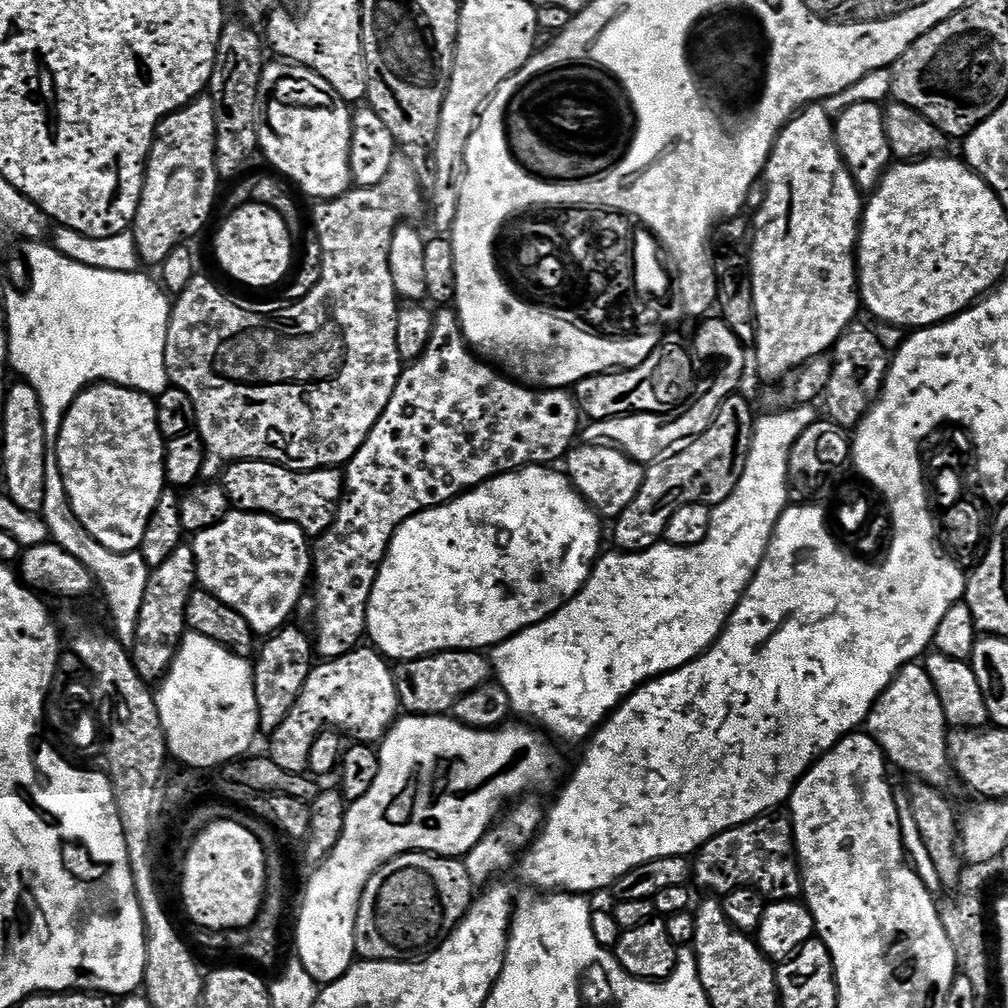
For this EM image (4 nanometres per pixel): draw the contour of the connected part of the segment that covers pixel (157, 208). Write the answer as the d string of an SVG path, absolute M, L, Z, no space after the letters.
M205 94L197 96L196 99L188 101L185 108L180 108L177 112L171 112L169 116L164 117L164 121L156 126L156 138L151 141L150 151L148 153L148 166L144 169L144 178L140 190L140 205L136 211L136 219L130 229L136 238L137 254L139 259L146 265L159 266L179 244L191 241L191 236L196 236L208 224L208 219L212 216L212 207L216 204L216 187L222 184L222 177L216 173L216 107L212 101L211 95Z

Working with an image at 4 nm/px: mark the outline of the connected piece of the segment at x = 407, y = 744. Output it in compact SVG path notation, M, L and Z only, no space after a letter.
M404 714L384 735L378 745L380 761L374 786L370 786L370 791L362 794L362 798L348 804L342 838L338 838L338 846L330 850L328 857L311 869L312 877L300 900L294 956L302 962L302 966L306 966L310 978L314 978L317 985L332 984L352 968L357 959L354 926L358 922L362 890L366 890L366 882L370 882L370 878L374 878L374 874L386 866L386 862L407 852L433 852L435 856L463 858L470 849L478 846L480 839L496 824L506 806L529 794L536 794L532 792L544 792L547 788L557 787L556 767L560 764L560 756L555 748L557 745L543 731L527 723L512 723L505 723L498 728L471 728L455 720L451 714Z

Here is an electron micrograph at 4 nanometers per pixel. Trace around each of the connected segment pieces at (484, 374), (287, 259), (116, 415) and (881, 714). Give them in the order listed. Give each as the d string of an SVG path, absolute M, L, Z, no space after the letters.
M437 307L430 346L426 346L419 360L411 361L401 371L394 394L390 394L390 402L382 410L382 418L374 422L374 430L370 430L358 454L346 465L344 495L336 505L336 519L323 534L315 537L311 549L314 584L316 580L315 655L333 660L361 647L368 630L370 590L374 590L374 578L378 578L378 570L386 558L388 543L402 522L414 518L414 514L442 506L496 476L563 461L577 443L582 428L580 420L582 413L571 391L537 390L505 376L477 358L468 347L455 307Z
M255 202L229 211L216 236L216 260L232 280L248 288L272 288L288 276L292 268L292 244L286 222L265 204Z
M88 384L74 398L64 416L62 430L54 449L54 464L60 467L59 483L66 486L68 501L82 526L98 538L106 550L135 552L146 534L146 522L158 506L158 498L166 491L164 479L164 445L166 441L158 426L158 410L153 397L117 384Z
M913 662L900 669L870 710L866 731L878 742L885 757L902 771L909 772L909 777L937 786L947 782L948 772L950 776L950 725L942 710L938 690L934 690L934 682L930 682L930 674L923 663Z

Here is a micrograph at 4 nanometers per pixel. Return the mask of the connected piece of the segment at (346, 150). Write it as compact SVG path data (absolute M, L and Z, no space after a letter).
M279 58L265 63L262 70L262 78L260 79L260 147L259 151L264 152L264 156L277 168L275 171L279 173L285 181L297 184L302 191L308 196L313 196L313 201L333 200L342 194L346 194L348 189L353 187L352 175L350 174L350 134L352 133L352 114L353 109L350 107L349 101L343 100L334 90L334 86L330 86L330 82L326 82L326 78L322 78L314 70L310 70L301 64L290 64L287 60Z

